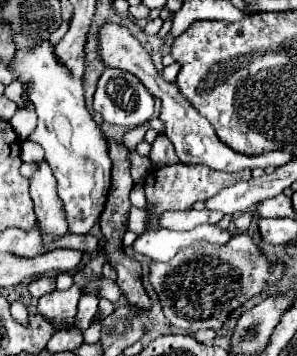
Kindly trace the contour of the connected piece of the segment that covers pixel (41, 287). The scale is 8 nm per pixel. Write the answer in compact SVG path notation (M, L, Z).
M38 277L36 281L30 283L30 295L32 297L42 297L46 293L52 293L56 289L56 279L54 277Z

